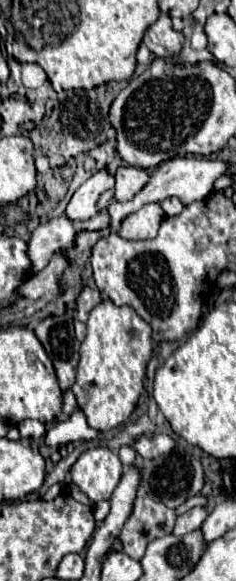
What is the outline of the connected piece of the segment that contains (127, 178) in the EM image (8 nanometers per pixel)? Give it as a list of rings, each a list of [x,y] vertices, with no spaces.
[[[118,167],[114,173],[116,179],[116,201],[130,201],[148,181],[144,169],[138,167]]]

